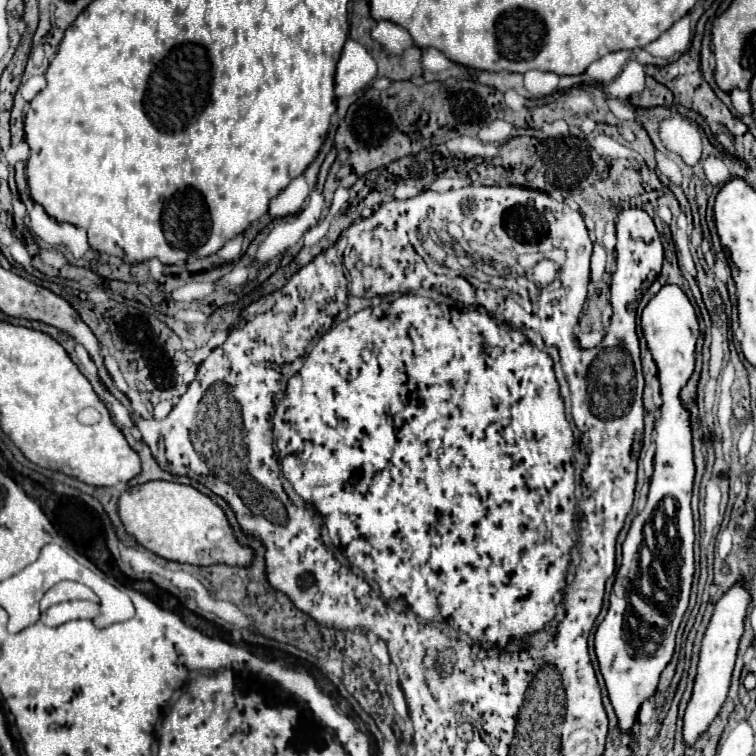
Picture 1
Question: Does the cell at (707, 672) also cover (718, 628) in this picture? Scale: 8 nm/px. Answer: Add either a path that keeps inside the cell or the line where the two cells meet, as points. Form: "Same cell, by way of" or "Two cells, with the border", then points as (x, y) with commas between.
Same cell, by way of (707, 650)

